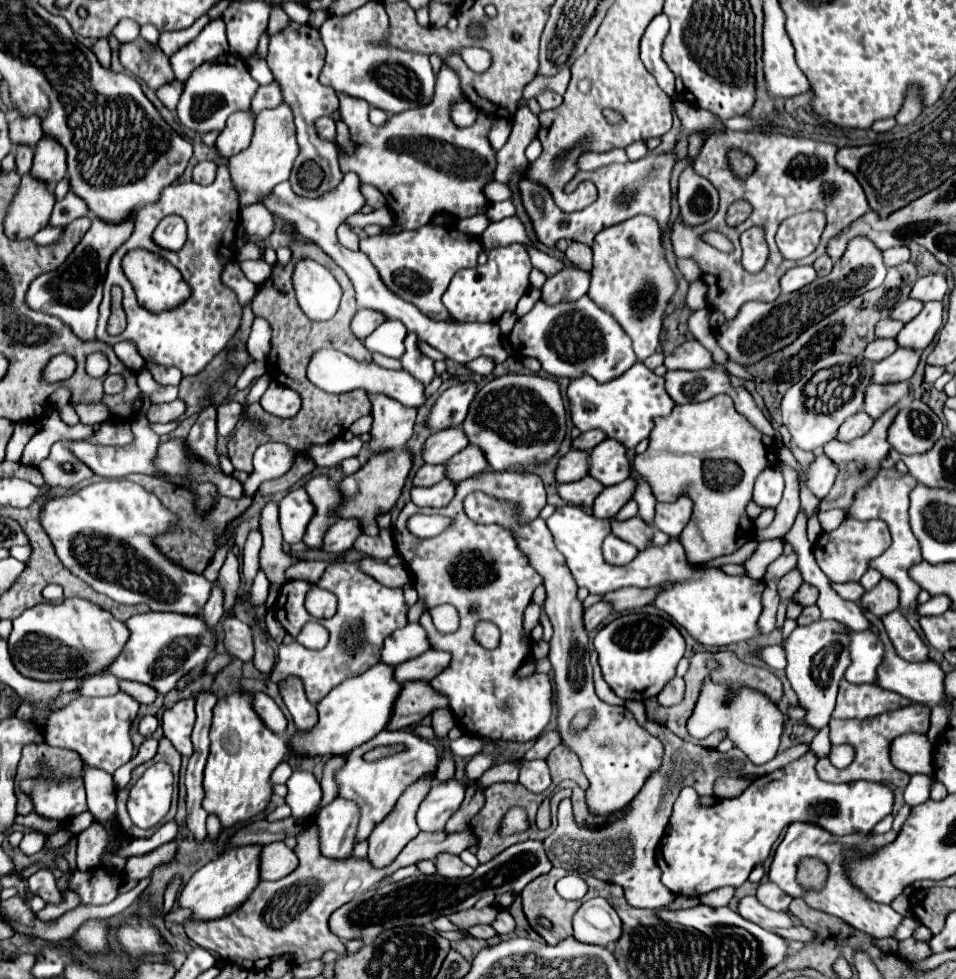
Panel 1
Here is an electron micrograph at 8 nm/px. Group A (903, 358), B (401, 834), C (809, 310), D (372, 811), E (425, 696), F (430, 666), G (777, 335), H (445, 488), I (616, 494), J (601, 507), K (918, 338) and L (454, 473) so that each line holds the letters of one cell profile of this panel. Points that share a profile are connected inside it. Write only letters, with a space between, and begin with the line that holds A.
A
B
C G
D
E
F
H
I J
K
L

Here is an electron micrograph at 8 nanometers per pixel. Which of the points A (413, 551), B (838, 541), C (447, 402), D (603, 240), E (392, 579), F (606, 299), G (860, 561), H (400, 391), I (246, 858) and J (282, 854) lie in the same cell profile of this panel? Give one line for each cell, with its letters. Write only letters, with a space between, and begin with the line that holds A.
A
B G
C
D F
E
H
I
J

